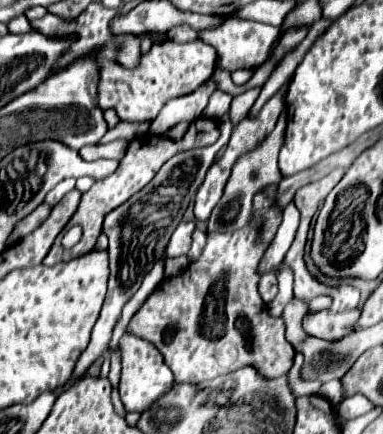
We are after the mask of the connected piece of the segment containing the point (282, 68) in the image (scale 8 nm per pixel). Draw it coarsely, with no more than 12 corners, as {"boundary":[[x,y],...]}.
{"boundary":[[317,21],[293,53],[279,61],[261,87],[249,117],[289,81],[303,53],[323,33],[331,21]]}

